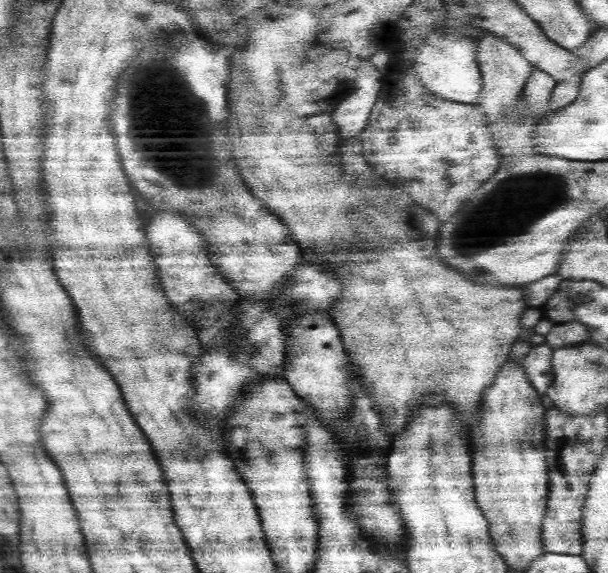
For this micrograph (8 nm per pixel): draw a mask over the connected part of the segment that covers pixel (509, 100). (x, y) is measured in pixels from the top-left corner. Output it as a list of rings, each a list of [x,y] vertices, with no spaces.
[[[490,36],[482,38],[476,44],[475,60],[478,61],[481,77],[484,80],[484,90],[481,92],[478,103],[483,106],[483,110],[488,115],[488,118],[495,119],[497,117],[495,116],[496,110],[502,110],[502,106],[511,108],[518,102],[518,98],[522,94],[526,80],[532,74],[534,66],[526,60],[525,55],[520,54],[518,50],[514,50],[514,46],[506,44],[500,38],[496,38],[496,42],[492,42]]]

